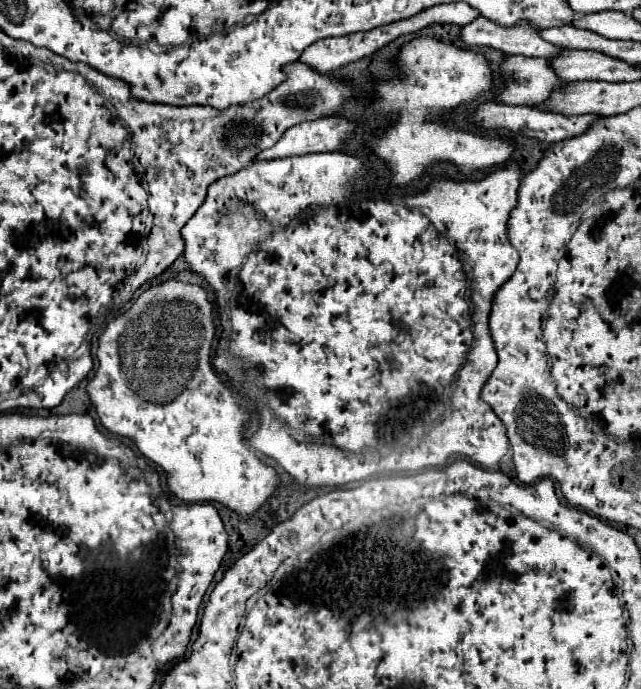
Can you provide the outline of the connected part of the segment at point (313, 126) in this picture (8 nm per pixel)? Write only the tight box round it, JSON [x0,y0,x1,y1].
[256,119,356,161]

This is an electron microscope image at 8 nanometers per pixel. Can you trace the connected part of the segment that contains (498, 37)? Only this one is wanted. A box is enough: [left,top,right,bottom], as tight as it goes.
[460,17,564,57]

